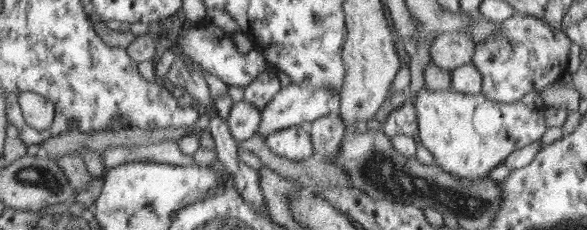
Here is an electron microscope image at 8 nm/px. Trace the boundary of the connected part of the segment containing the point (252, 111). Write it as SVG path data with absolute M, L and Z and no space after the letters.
M242 99L231 106L227 126L235 142L245 142L257 136L261 125L261 109Z

